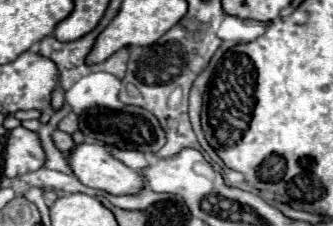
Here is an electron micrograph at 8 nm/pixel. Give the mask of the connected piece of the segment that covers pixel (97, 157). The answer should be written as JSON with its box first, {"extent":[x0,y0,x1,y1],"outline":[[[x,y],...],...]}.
{"extent":[64,144,144,194],"outline":[[[76,144],[64,156],[74,176],[90,188],[110,194],[134,194],[144,186],[142,178],[138,178],[138,172],[110,156],[102,144]]]}

